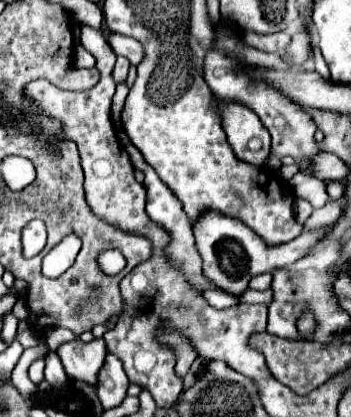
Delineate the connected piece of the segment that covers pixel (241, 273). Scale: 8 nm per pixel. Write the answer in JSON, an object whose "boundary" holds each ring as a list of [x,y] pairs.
{"boundary":[[[207,211],[207,215],[203,215],[199,223],[195,223],[193,233],[197,241],[197,251],[203,259],[203,273],[207,273],[207,279],[211,279],[223,291],[235,295],[241,295],[247,289],[251,277],[259,273],[267,273],[275,267],[293,265],[295,261],[307,257],[309,251],[319,243],[319,239],[325,239],[325,231],[315,229],[315,231],[303,231],[299,237],[279,247],[263,247],[263,241],[245,223],[219,215],[217,211]]]}

